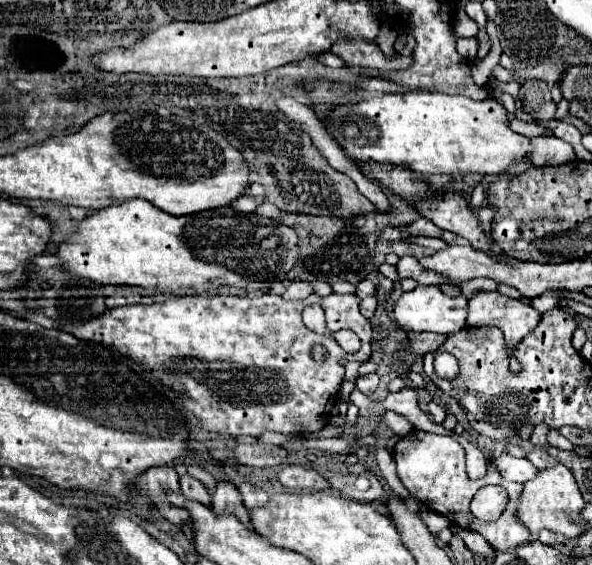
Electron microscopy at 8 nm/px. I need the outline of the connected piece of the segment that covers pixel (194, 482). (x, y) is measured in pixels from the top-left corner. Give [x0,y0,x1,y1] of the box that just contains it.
[181,476,211,508]

